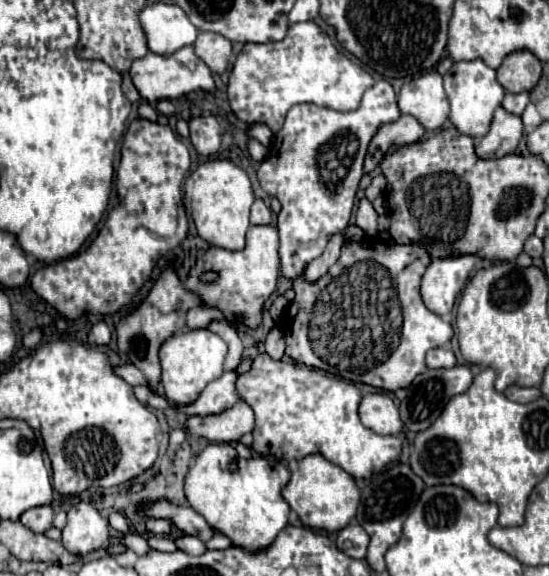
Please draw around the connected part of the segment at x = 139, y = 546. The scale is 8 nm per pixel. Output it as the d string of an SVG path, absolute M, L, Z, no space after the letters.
M124 520L123 523L110 523L110 525L115 530L123 530L118 532L122 533L123 540L129 546L129 550L133 550L137 556L143 556L143 554L147 554L151 550L151 546L147 544L147 538L143 538L139 534L131 534L128 524L124 523Z

